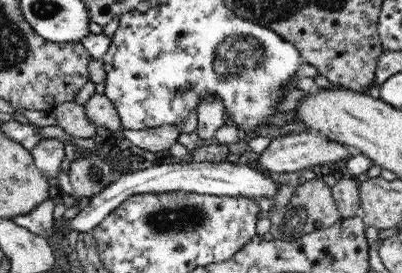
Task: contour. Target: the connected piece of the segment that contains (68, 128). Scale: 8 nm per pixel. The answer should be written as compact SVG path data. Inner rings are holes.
M75 101L64 102L53 110L57 124L72 138L89 138L96 136L96 126L85 117L84 106Z

